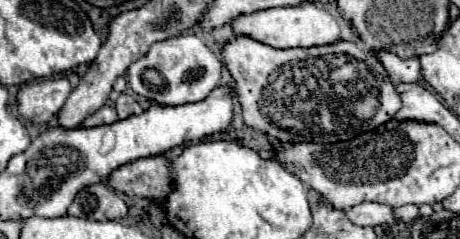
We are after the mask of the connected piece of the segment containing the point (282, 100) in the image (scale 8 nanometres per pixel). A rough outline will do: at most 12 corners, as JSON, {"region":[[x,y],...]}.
{"region":[[356,42],[222,46],[244,122],[352,140],[402,106]]}

